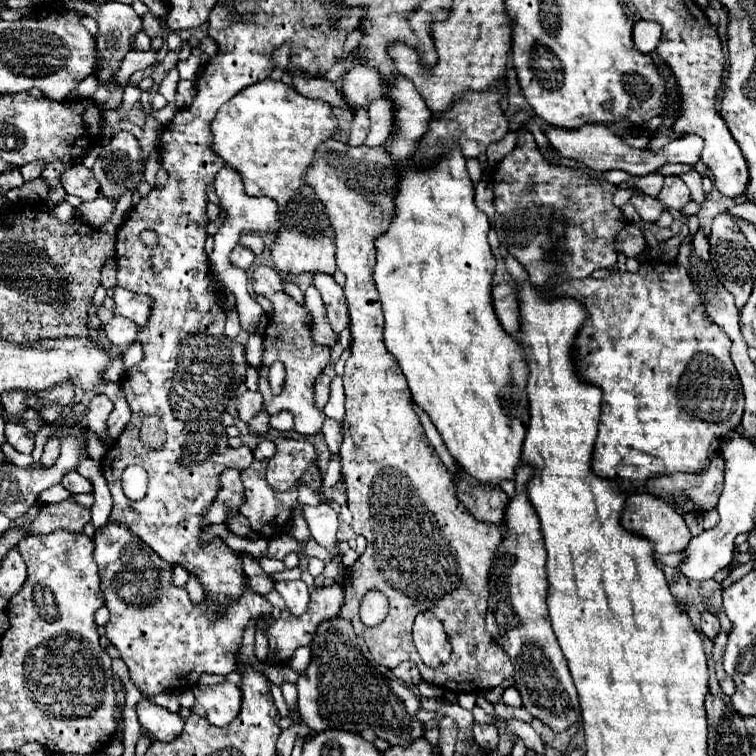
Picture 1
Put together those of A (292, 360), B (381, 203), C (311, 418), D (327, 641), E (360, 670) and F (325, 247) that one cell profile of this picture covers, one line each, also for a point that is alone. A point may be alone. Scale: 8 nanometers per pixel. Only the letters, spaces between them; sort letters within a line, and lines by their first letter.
A C
B
D E
F

